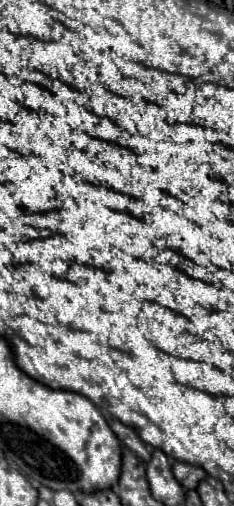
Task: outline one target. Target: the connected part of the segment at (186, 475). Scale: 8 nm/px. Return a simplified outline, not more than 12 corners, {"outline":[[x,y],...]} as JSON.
{"outline":[[174,462],[176,480],[194,490],[206,472],[200,466]]}

